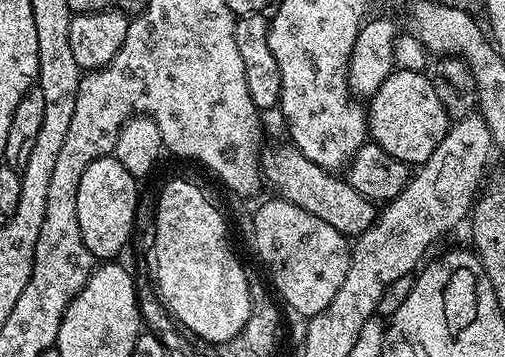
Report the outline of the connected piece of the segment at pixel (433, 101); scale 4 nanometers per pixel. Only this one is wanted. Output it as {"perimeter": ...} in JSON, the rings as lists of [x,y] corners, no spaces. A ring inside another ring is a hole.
{"perimeter":[[[396,68],[377,87],[377,91],[369,98],[367,110],[367,132],[370,140],[376,145],[380,145],[386,153],[393,155],[393,159],[404,161],[409,167],[418,167],[437,151],[441,139],[445,139],[449,128],[449,118],[445,107],[441,107],[441,99],[437,99],[435,82],[423,71],[409,71],[408,69]]]}

